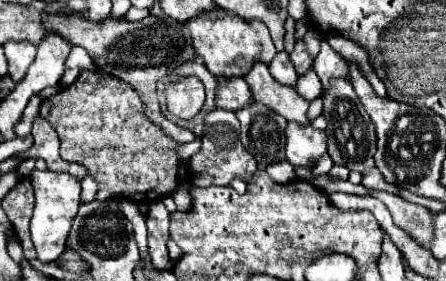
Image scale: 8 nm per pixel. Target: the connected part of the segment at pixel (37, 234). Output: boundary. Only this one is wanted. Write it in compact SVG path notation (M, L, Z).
M33 170L29 176L33 188L35 188L35 210L31 218L31 240L37 250L37 258L41 262L57 260L65 250L65 240L71 228L71 218L77 214L77 208L81 204L79 192L81 184L77 178L69 174L55 174L55 172L39 172Z

